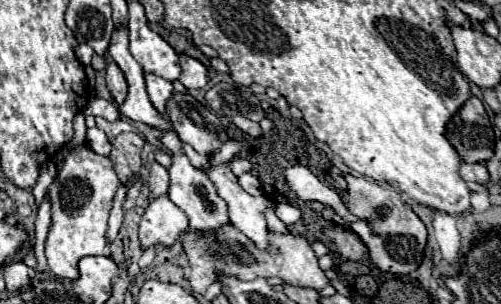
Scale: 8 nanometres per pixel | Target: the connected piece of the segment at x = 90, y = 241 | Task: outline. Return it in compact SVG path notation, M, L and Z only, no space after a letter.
M86 143L78 145L66 157L60 173L48 187L48 199L52 203L52 225L46 239L48 269L60 279L78 277L78 261L86 255L104 255L108 249L106 229L108 213L120 179L108 157L94 153Z

